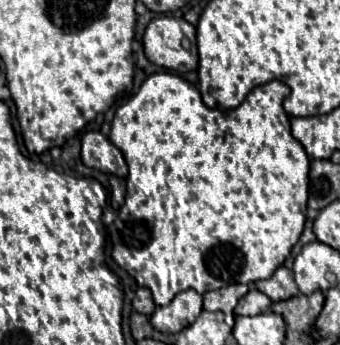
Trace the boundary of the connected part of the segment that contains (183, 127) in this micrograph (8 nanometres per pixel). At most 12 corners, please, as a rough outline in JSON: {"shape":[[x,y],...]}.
{"shape":[[158,72],[116,110],[112,258],[154,302],[266,280],[310,158],[290,88]]}

